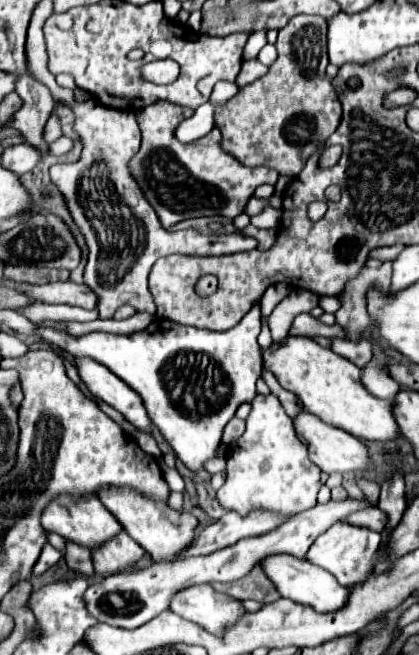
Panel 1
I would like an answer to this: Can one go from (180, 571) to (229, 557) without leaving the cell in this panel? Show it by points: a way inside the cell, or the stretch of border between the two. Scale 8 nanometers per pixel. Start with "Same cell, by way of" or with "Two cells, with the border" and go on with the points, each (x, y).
Same cell, by way of (201, 572), (210, 570)

